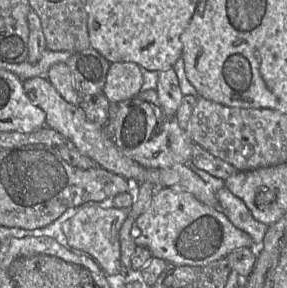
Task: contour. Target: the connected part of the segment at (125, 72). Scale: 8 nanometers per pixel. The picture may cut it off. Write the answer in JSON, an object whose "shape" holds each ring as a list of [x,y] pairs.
{"shape":[[[135,62],[110,63],[103,93],[110,102],[119,103],[137,95],[142,88],[141,67]]]}

